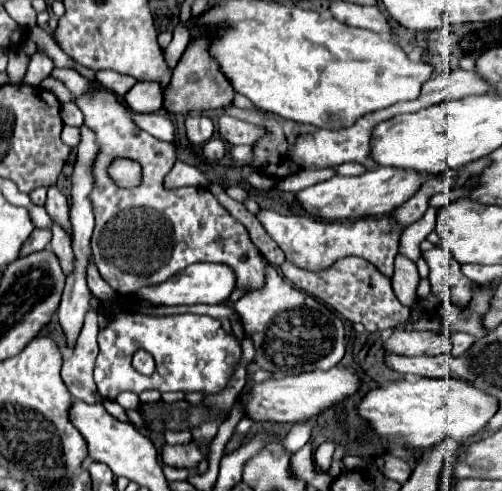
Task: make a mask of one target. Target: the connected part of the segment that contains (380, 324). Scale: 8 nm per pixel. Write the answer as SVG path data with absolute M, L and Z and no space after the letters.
M356 256L340 258L332 266L328 266L328 270L318 270L318 272L304 270L304 268L292 264L290 260L284 260L284 264L280 268L282 268L282 274L296 288L300 288L306 294L312 294L314 298L330 304L346 320L360 322L368 332L376 332L376 330L380 332L386 328L396 328L404 322L408 322L408 318L410 318L410 308L402 306L400 300L394 296L390 278L380 274L364 258L356 258Z

